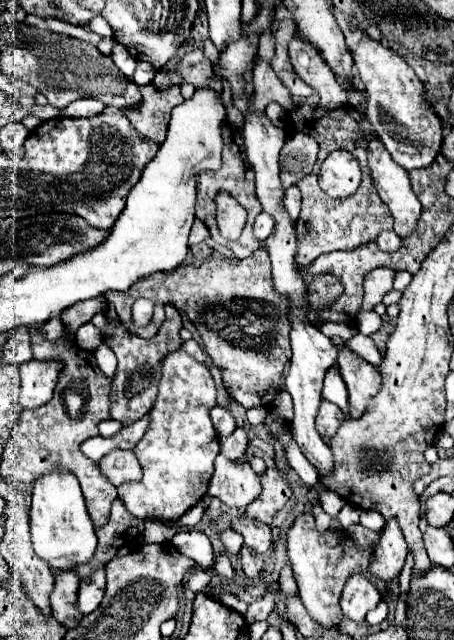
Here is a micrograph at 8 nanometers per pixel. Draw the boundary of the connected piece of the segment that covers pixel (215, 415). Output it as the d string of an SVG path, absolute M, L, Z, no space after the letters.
M212 407L210 409L210 417L214 421L214 427L218 431L218 435L230 435L236 429L236 419L232 417L232 413L224 407Z

